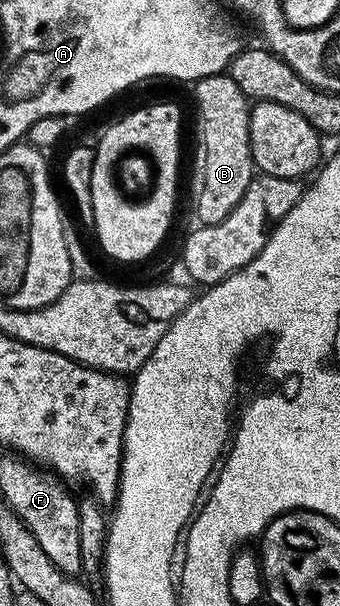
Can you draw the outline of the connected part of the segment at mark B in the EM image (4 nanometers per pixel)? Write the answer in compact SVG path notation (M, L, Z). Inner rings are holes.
M221 72L199 79L196 86L196 151L192 154L192 206L196 209L196 222L213 226L230 212L242 200L246 188L250 188L254 177L252 153L250 152L250 120L248 111L250 99L234 84L231 73Z

